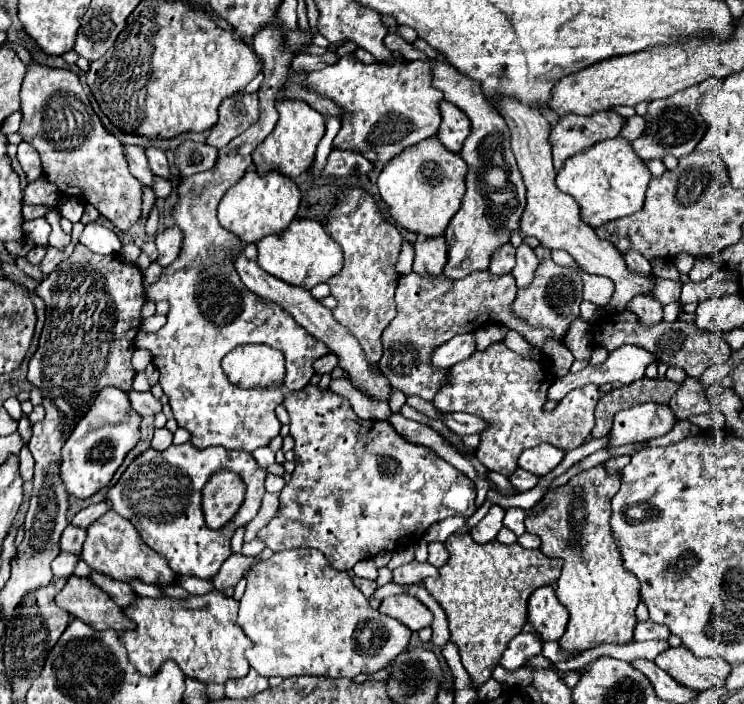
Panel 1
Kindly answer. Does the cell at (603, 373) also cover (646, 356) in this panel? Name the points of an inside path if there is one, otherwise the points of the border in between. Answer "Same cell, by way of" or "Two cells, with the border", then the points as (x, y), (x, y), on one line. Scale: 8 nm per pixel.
Same cell, by way of (625, 373)

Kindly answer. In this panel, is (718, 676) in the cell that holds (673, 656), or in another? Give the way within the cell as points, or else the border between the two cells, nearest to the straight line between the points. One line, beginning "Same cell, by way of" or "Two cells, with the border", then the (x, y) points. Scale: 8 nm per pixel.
Same cell, by way of (688, 671), (716, 672)

